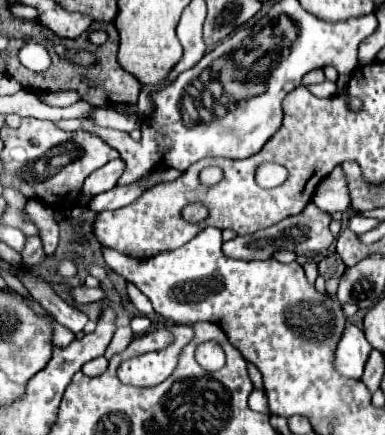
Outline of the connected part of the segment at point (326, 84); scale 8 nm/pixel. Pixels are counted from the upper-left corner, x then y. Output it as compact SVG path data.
M325 80L319 84L312 84L307 86L309 91L319 98L330 98L337 94L337 85L335 82Z

